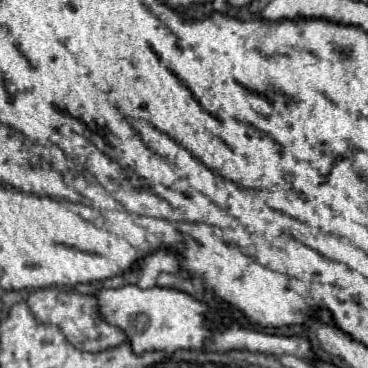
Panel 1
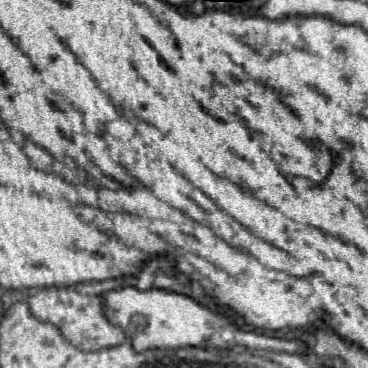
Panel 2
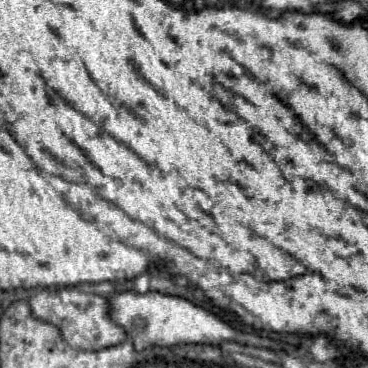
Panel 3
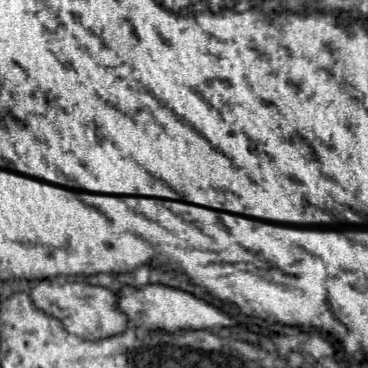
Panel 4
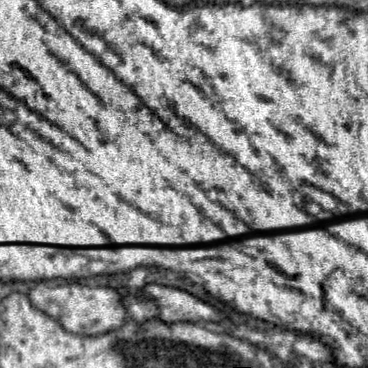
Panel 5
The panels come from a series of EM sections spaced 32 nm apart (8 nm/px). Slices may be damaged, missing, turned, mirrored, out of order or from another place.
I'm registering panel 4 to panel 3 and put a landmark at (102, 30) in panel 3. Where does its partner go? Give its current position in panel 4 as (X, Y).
(101, 37)

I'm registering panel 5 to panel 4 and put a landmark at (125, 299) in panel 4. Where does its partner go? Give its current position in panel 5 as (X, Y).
(122, 297)

